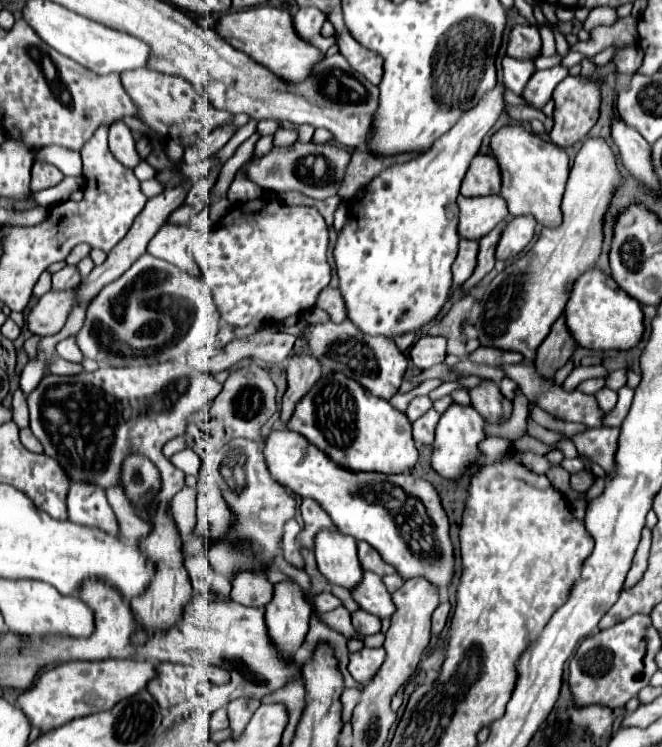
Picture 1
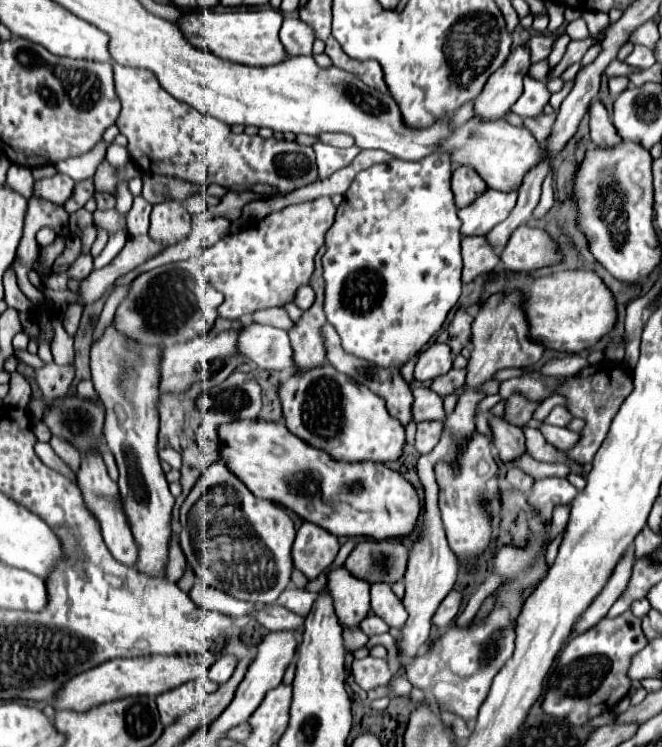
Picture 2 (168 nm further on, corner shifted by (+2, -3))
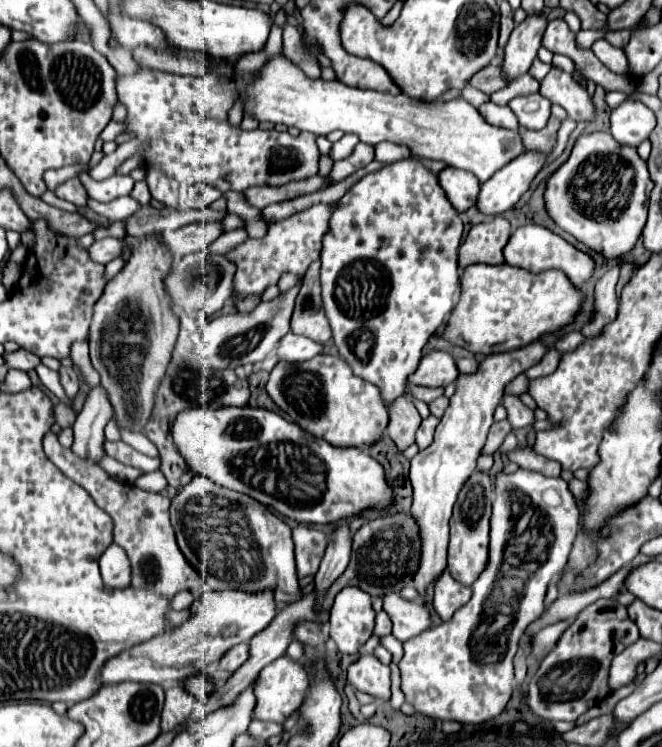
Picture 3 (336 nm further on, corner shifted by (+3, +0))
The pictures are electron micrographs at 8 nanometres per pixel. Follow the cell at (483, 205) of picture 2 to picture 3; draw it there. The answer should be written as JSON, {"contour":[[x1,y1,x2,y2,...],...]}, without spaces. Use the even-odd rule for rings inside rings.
{"contour":[[524,151,520,157,512,159,482,183,478,209,484,215,498,215,512,209,530,189,530,183,546,165,546,159,548,155,542,151]]}

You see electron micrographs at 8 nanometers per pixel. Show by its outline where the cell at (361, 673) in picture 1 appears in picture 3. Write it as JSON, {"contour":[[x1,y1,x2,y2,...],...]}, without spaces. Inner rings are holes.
{"contour":[[362,655,348,669,348,681,362,693,390,701,390,667,382,665,374,655]]}

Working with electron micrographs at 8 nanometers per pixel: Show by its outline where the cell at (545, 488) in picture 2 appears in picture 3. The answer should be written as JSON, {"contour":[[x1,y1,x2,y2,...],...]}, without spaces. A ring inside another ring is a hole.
{"contour":[[518,469,516,473,498,473,494,477,494,503,492,503,492,517,490,517,490,561,488,561,488,567,486,571,480,575,478,581,474,581,472,585,472,599,454,613,454,617,438,627,432,627,428,629,426,633,422,633,420,637,414,637,410,641,404,643,404,657,400,661,400,671,402,671,402,691,406,695,406,701,410,705,414,705,414,709,422,715,428,715,428,717,438,717,438,719,452,719,452,721,460,721,460,723,480,723,480,721,486,721,486,719,492,719,496,715,500,715,506,707,506,703,510,701,512,693,514,693,514,667,512,667,512,659,516,655,516,649,518,649,518,639,522,637,524,629,536,621,542,611,544,611,544,597,546,597,546,589,548,589,548,583,558,577,566,563,568,563,568,553,574,545,574,539,576,539,576,533,580,531,580,509,576,507,576,501,568,489,568,483,564,479,552,479,552,477,544,477,542,473,536,473,536,471,526,471,526,469]]}

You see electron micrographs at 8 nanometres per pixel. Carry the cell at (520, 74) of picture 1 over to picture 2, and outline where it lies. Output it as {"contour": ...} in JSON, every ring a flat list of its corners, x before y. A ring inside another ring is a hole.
{"contour":[[527,74,525,76,525,90,519,96,519,100,511,106,511,112,519,114,521,118,539,116,541,110,543,110,543,106,549,102,549,96,551,96,551,92,547,90,545,82,535,80,535,78,531,78]]}

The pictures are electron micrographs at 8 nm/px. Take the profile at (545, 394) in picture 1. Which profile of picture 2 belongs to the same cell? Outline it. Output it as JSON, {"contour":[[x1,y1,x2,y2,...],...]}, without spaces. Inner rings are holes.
{"contour":[[555,406,555,408,551,410,551,414,545,418,545,424,567,428,567,426,571,424,571,420,573,420,573,414,571,414,567,408,563,408,563,406]]}

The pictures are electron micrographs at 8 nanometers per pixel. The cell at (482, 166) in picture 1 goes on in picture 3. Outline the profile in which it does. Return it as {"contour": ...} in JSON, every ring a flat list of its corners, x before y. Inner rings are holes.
{"contour":[[446,167,444,171,438,173,438,183,444,189,450,205,458,213,464,213,468,207,476,203,480,181,472,177,472,173,456,169,456,167]]}

